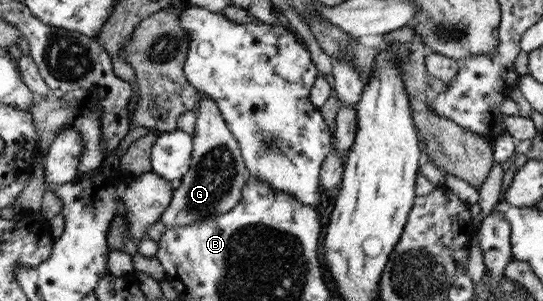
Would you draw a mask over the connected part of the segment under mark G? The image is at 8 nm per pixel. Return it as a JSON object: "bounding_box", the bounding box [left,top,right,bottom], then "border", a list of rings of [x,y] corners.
{"bounding_box":[161,96,250,227],"border":[[[207,96],[200,100],[193,134],[192,163],[173,191],[172,201],[161,215],[166,227],[189,226],[210,216],[222,216],[238,205],[242,188],[250,178],[241,150],[226,125],[218,104]]]}

